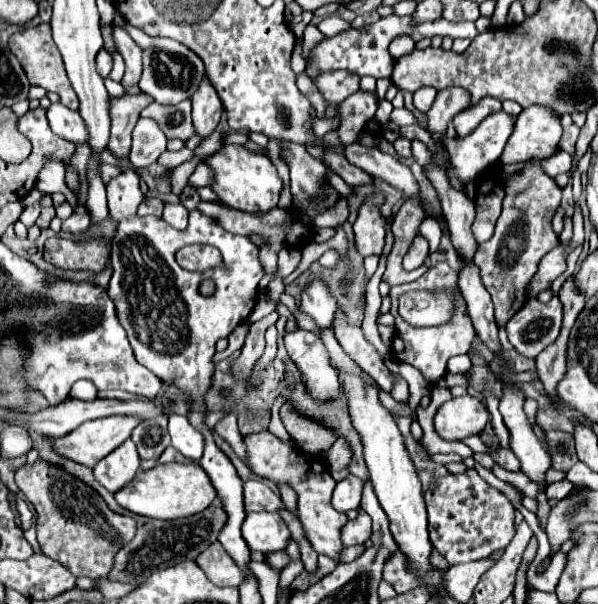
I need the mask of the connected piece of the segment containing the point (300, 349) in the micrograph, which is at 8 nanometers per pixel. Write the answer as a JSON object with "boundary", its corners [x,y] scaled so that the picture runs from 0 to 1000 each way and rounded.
{"boundary":[[[493,535],[493,545],[477,551],[477,575],[483,591],[490,594],[490,601],[497,601],[500,614],[507,618],[507,631],[517,644],[517,651],[530,661],[557,661],[567,651],[567,614],[564,608],[554,601],[550,594],[550,581],[537,561],[533,548],[517,548],[517,545],[503,545]]]}

